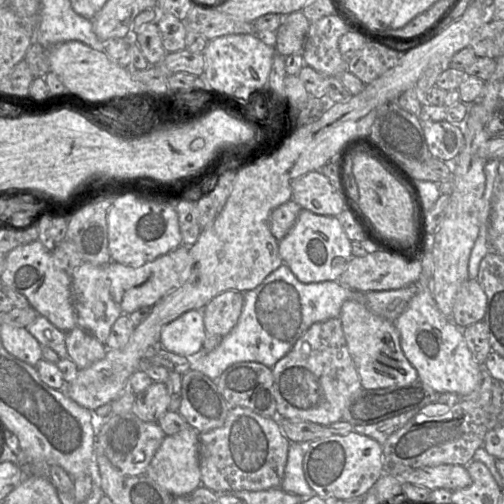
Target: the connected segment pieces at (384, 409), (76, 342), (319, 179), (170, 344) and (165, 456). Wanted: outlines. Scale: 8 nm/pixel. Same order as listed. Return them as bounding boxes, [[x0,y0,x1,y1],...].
[[342,379,462,425],[65,326,108,369],[291,171,344,217],[161,310,205,356],[145,427,201,497]]

